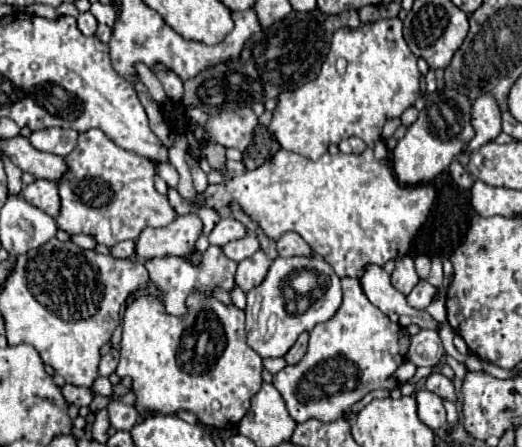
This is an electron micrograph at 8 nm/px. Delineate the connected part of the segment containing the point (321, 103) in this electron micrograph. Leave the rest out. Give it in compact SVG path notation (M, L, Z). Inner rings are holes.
M382 19L360 25L358 29L338 29L318 79L294 93L282 93L278 97L278 107L274 109L268 129L282 149L308 159L320 159L330 145L338 145L348 137L360 137L372 149L380 139L384 123L392 117L400 117L418 97L420 71L416 55L402 37L402 21ZM338 59L346 59L348 63L342 75L336 71Z

